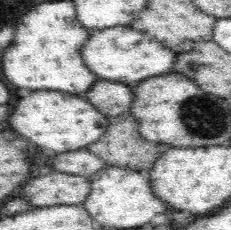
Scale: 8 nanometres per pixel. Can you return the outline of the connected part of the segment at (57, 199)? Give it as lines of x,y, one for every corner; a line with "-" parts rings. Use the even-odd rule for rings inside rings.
50,173
32,179
28,185
20,189
18,195
22,195
30,205
34,207
52,206
80,206
90,195
90,179
79,175
68,175
67,173

